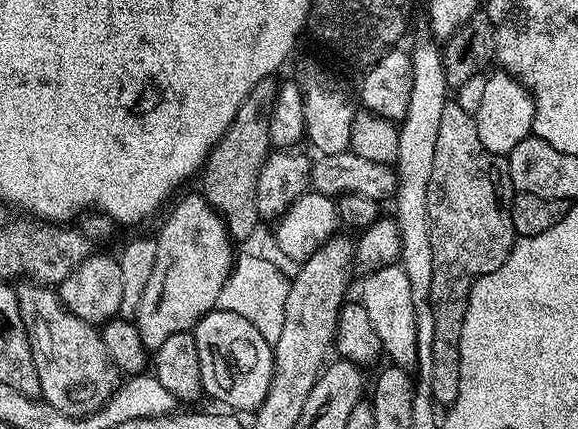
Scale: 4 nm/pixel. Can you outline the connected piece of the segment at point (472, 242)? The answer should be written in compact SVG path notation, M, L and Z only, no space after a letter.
M455 102L443 106L439 121L439 138L435 142L435 162L431 162L431 178L427 182L427 214L431 214L431 302L435 314L435 343L432 351L431 394L438 405L448 406L459 398L459 342L463 338L463 318L467 314L469 291L481 276L491 274L507 262L517 231L511 222L514 198L509 161L496 156L479 142L477 117Z

